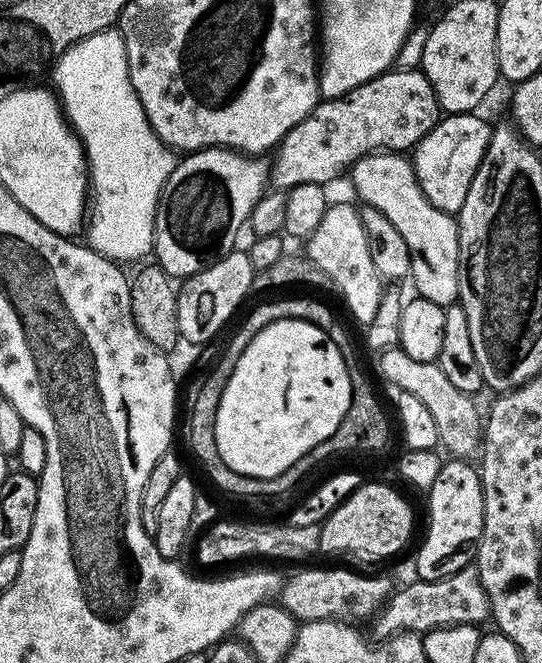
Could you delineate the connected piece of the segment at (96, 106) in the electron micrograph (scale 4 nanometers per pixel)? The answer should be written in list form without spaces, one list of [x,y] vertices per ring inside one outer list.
[[[115,27],[94,34],[66,50],[54,65],[54,76],[55,72],[54,88],[58,93],[60,107],[64,109],[72,131],[84,145],[84,153],[88,155],[90,211],[86,216],[86,243],[107,260],[143,261],[143,256],[153,251],[156,242],[156,207],[166,186],[166,178],[170,178],[177,166],[177,153],[167,148],[158,134],[154,134],[146,118],[146,110],[142,110],[142,102],[138,102],[138,94],[134,94],[134,86],[130,86],[126,46]]]

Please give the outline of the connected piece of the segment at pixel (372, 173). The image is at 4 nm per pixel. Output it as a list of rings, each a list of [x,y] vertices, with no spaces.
[[[381,150],[363,156],[350,170],[352,184],[363,203],[369,208],[382,210],[402,234],[410,250],[410,281],[419,296],[435,304],[450,305],[460,298],[460,251],[456,216],[438,210],[422,194],[416,172],[407,155]]]

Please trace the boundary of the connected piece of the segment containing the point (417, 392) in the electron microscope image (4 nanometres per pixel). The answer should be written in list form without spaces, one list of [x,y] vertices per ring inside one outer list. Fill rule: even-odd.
[[[388,346],[381,352],[384,352],[380,356],[381,374],[393,384],[393,389],[406,394],[414,394],[414,398],[418,398],[418,402],[422,402],[422,406],[426,406],[426,410],[430,410],[431,416],[434,417],[434,426],[438,426],[438,438],[443,451],[445,453],[447,453],[446,451],[452,452],[448,454],[456,458],[471,457],[471,452],[474,451],[473,453],[475,453],[482,444],[482,412],[476,409],[476,404],[472,401],[475,399],[469,393],[457,390],[447,380],[446,374],[442,374],[439,364],[435,362],[414,362],[414,358],[410,358],[410,354],[406,354],[399,346]]]

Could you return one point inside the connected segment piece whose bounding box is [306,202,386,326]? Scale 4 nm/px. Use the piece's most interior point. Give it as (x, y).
(339, 246)

